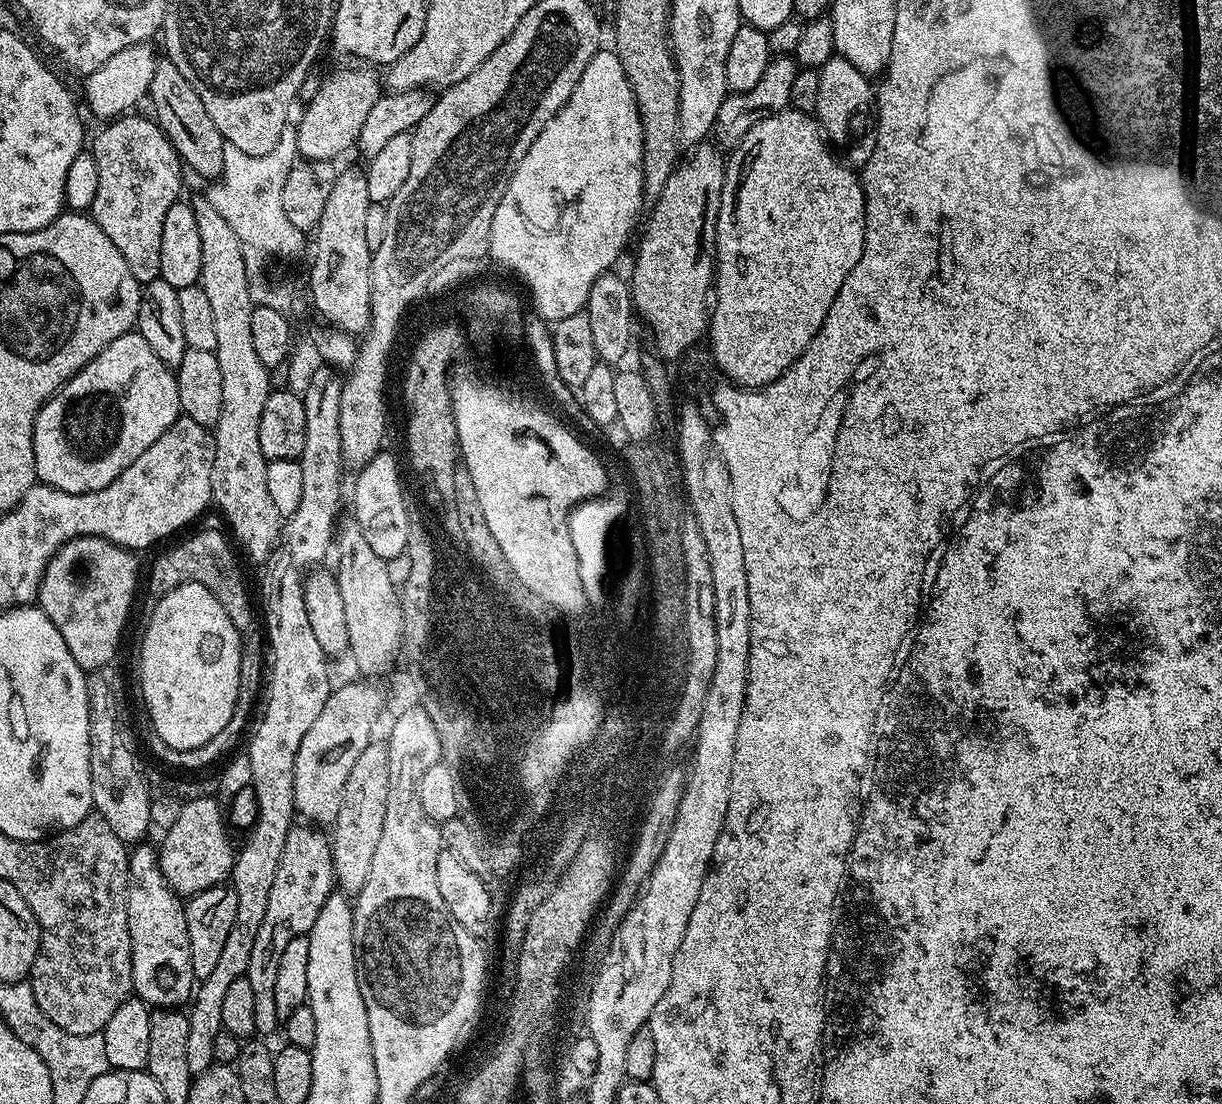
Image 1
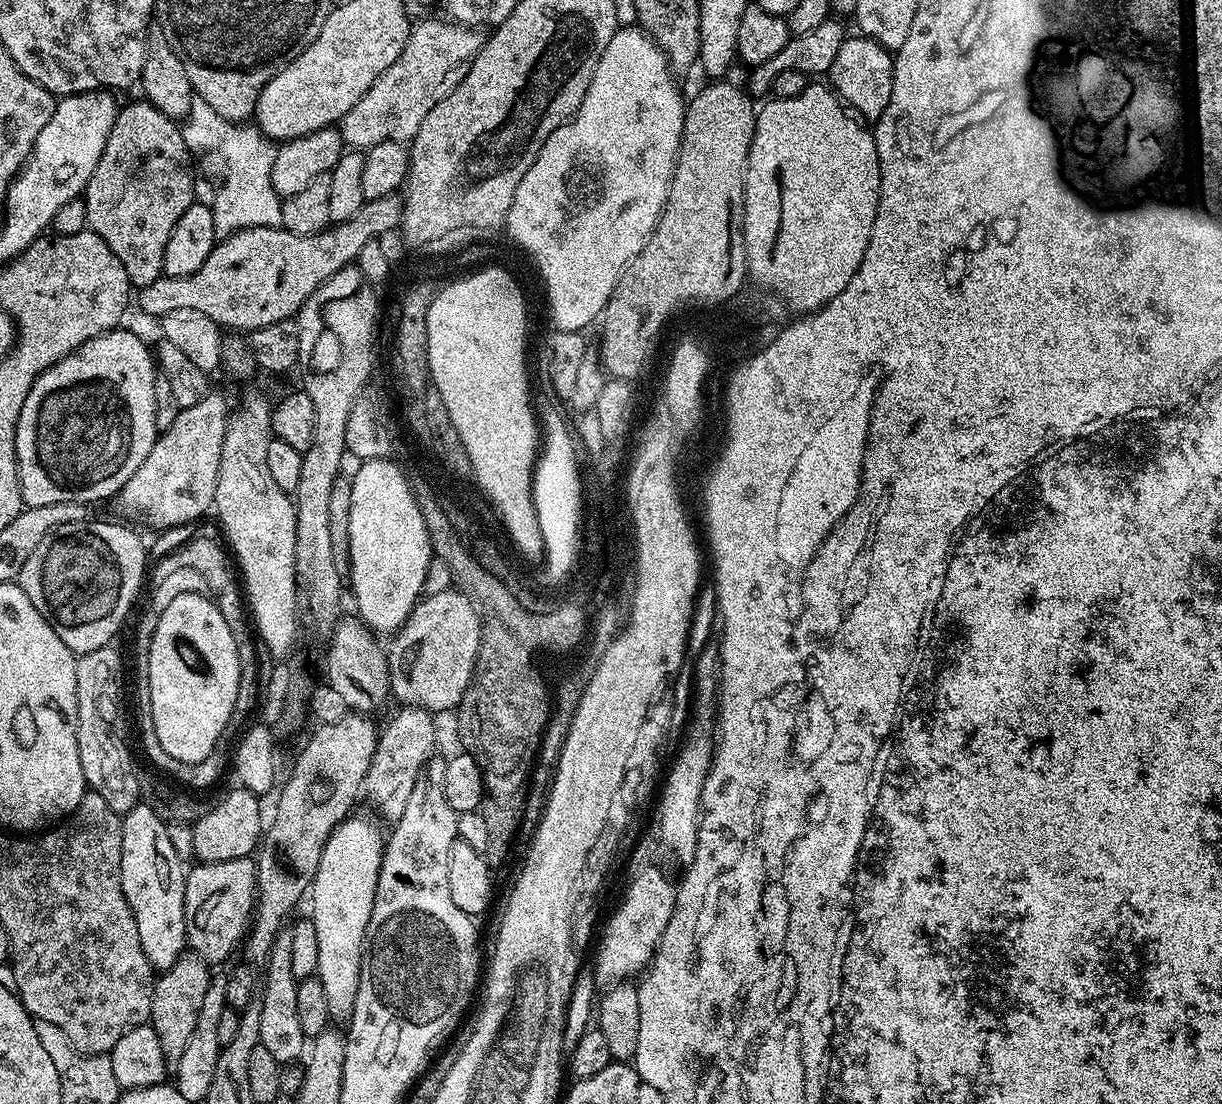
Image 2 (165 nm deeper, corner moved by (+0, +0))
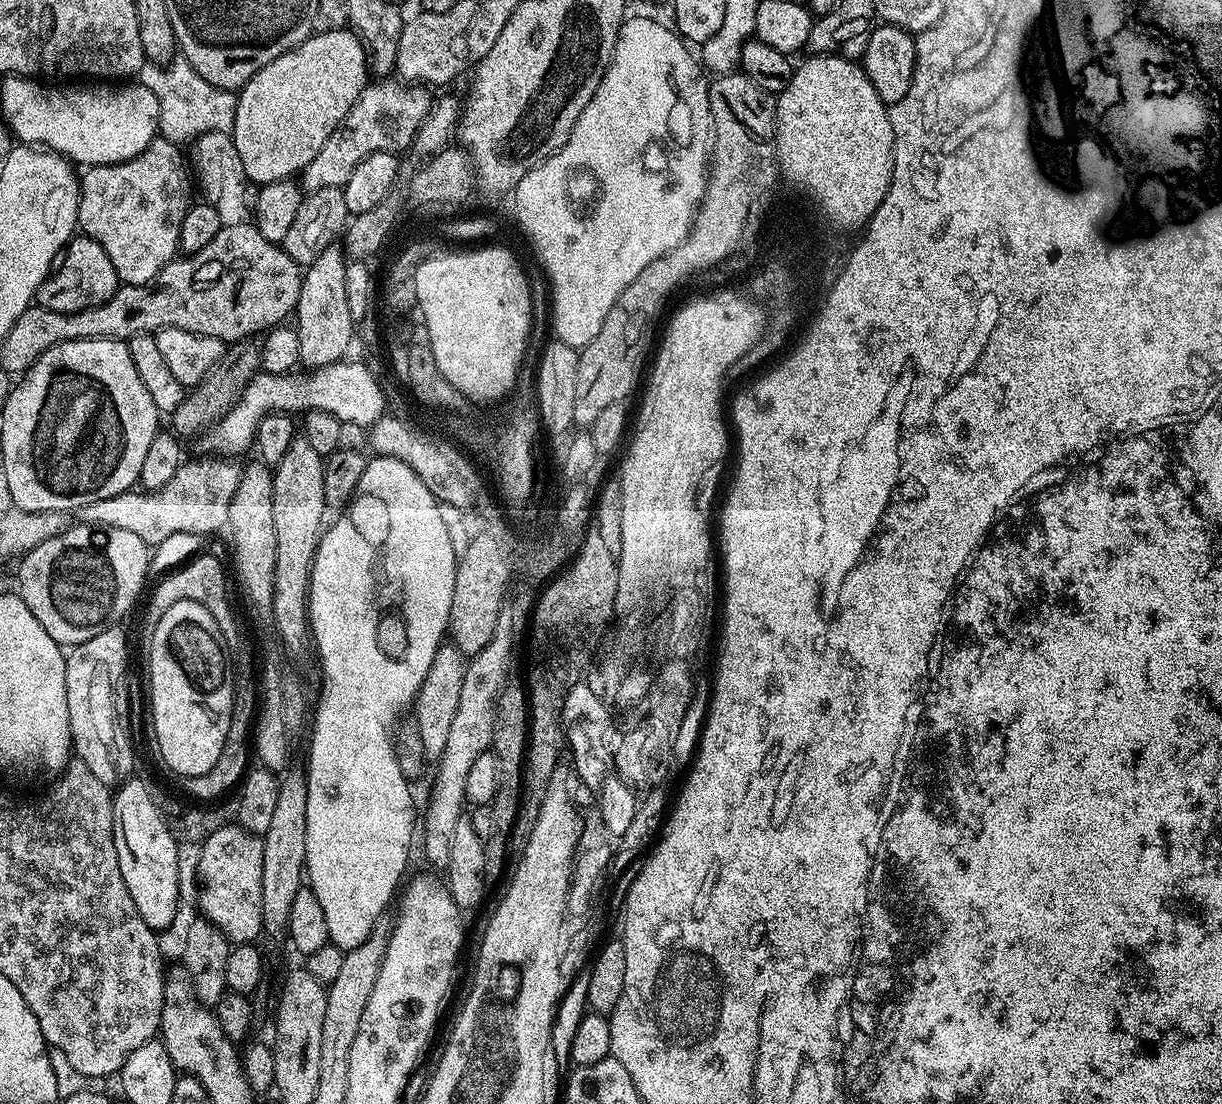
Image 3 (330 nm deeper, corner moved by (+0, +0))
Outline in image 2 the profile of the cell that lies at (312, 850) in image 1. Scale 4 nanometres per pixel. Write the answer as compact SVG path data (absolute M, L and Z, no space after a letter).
M291 931L277 932L270 954L262 968L262 991L258 996L260 1002L259 1044L266 1046L266 1050L270 1050L271 1056L281 1066L295 1065L296 1059L300 1055L301 1059L306 1052L306 1037L302 1034L302 1026L298 1022L298 990L296 989L298 981L294 978L294 970L290 967L291 941Z

